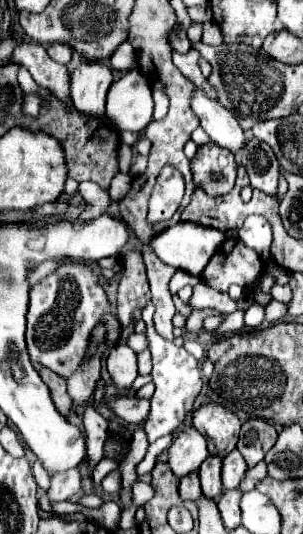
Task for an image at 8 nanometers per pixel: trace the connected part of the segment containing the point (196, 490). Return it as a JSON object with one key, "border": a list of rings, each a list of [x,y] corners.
{"border":[[[191,472],[181,478],[179,484],[179,494],[183,500],[197,500],[201,496],[201,486],[199,486],[199,474]]]}

